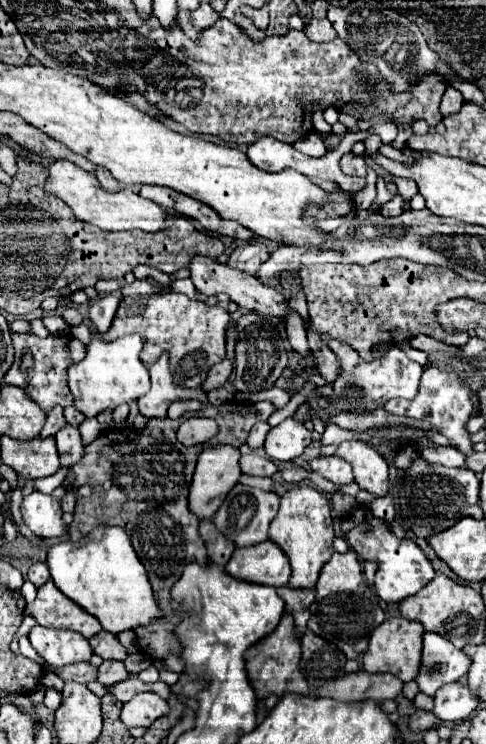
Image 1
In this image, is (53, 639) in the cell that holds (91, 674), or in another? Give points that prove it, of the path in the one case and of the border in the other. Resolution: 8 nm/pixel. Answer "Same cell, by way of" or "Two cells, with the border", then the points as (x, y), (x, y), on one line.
Two cells, with the border (56, 673), (57, 670), (60, 670), (61, 668), (68, 666), (69, 664), (90, 661)

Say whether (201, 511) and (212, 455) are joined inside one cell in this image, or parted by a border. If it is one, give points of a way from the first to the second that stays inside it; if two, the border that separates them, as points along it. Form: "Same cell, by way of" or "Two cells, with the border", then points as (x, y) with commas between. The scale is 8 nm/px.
Same cell, by way of (214, 468)

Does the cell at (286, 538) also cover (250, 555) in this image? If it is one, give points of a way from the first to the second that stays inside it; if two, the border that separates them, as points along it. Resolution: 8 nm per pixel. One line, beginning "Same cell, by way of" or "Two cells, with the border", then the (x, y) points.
Two cells, with the border (268, 539), (276, 542), (289, 557), (292, 570), (289, 583)

